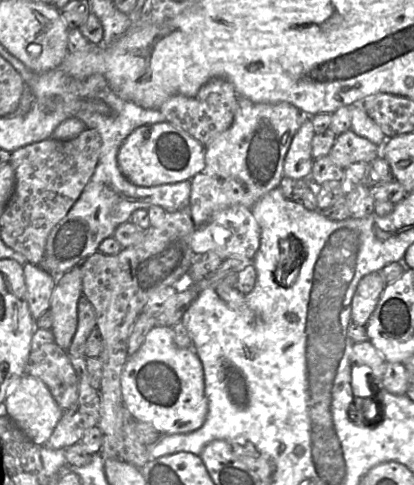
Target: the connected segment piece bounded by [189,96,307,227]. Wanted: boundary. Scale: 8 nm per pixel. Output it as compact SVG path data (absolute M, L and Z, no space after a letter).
M238 97L232 125L205 146L205 167L191 179L189 207L196 227L206 224L212 214L220 209L236 204L252 208L262 196L280 185L286 154L305 116L289 102L255 103L246 97Z

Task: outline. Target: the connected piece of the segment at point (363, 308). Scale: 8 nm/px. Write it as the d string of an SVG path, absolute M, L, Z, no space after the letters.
M379 272L367 274L359 281L351 303L353 322L367 325L385 286L386 283Z

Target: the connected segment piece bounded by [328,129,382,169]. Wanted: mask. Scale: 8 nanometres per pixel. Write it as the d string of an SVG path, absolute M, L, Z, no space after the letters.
M351 129L337 136L328 156L343 169L353 163L370 163L381 155L382 146L377 146L368 139L358 136Z

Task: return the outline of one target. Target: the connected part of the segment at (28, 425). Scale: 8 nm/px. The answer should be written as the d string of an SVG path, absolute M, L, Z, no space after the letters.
M25 373L12 386L5 403L7 415L38 446L46 444L64 413L45 383L39 378Z

